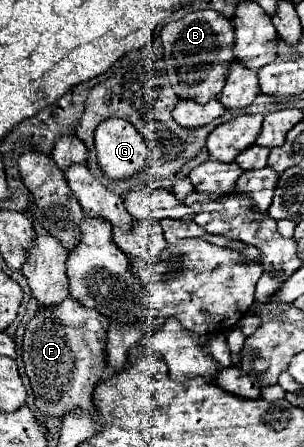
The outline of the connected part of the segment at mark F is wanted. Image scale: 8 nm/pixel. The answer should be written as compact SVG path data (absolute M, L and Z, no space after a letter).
M73 296L61 304L41 306L29 320L23 338L23 362L35 394L35 406L47 416L63 416L73 406L93 408L95 386L105 378L105 338L109 320L81 306Z

